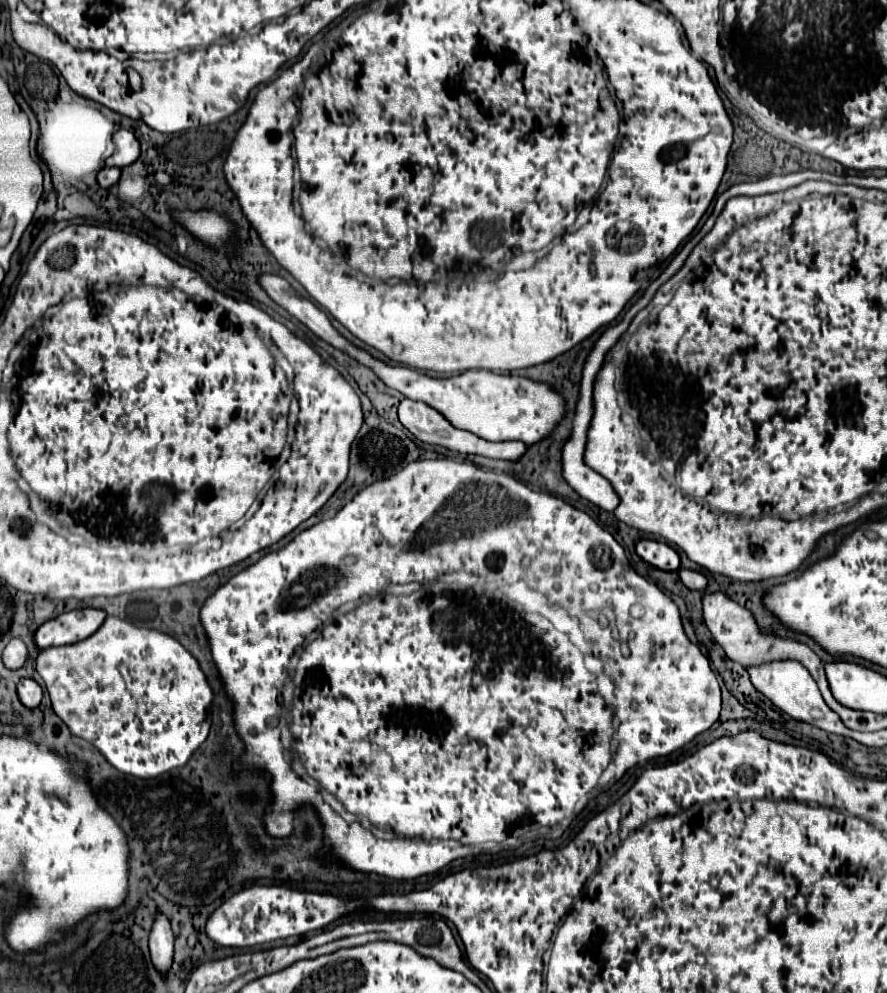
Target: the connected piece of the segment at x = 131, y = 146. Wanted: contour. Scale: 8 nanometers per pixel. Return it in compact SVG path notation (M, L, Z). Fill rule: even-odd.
M119 129L113 135L113 141L117 145L117 151L107 159L109 167L127 167L139 159L139 155L141 155L139 141L135 139L135 135L131 131Z

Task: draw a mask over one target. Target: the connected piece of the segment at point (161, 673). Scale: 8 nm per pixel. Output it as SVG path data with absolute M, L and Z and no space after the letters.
M107 617L89 639L41 651L37 657L37 673L47 685L55 713L73 735L93 743L121 773L151 779L183 767L209 735L214 692L207 675L195 661L197 659L171 635L135 627L119 617Z

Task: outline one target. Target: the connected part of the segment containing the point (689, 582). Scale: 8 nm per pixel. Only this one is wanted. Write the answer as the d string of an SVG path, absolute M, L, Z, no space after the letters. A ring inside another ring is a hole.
M679 569L677 573L679 573L681 581L683 581L689 589L705 591L705 589L707 589L707 585L709 585L707 577L705 577L705 575L701 575L701 573L697 573L697 571L691 571L691 569Z

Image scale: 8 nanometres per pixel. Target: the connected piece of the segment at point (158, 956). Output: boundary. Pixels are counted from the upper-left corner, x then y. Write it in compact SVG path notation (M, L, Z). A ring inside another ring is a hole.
M157 913L153 931L149 937L149 951L151 963L161 977L167 977L171 963L173 963L173 931L169 919L163 913Z

